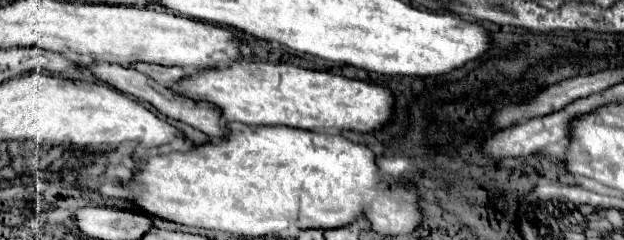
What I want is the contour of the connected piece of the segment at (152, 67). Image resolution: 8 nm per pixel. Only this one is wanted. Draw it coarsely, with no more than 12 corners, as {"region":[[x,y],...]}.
{"region":[[134,63],[136,71],[160,85],[172,85],[186,75],[176,65]]}

